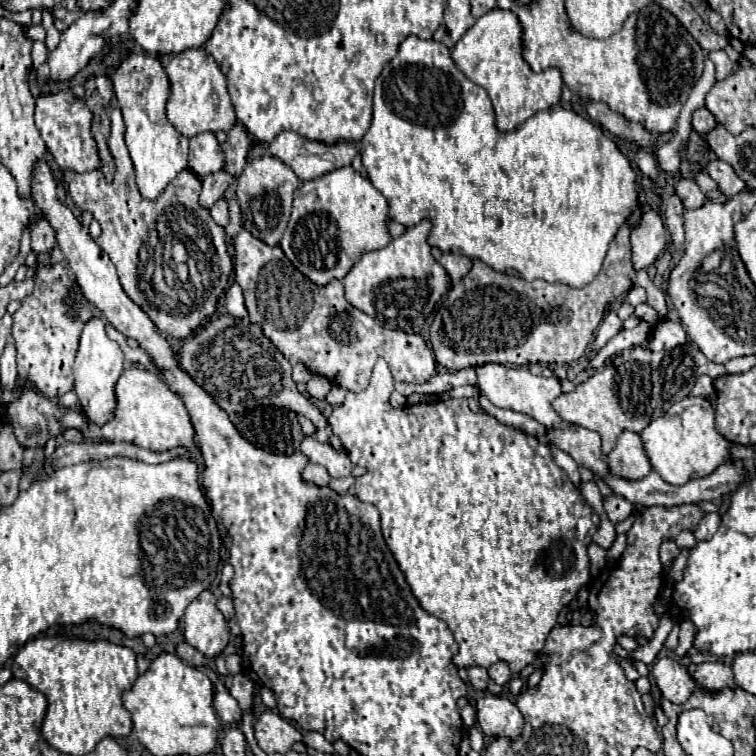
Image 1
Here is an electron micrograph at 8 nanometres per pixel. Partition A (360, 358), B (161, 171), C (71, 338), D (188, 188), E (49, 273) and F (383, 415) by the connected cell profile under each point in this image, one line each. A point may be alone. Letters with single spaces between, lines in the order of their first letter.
A
B
C E
D
F

